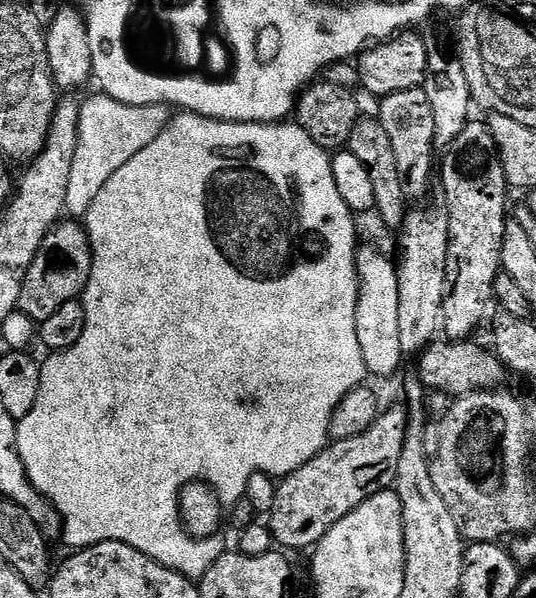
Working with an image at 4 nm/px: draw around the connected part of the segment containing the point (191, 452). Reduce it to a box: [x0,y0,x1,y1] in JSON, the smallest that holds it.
[17,113,368,580]

